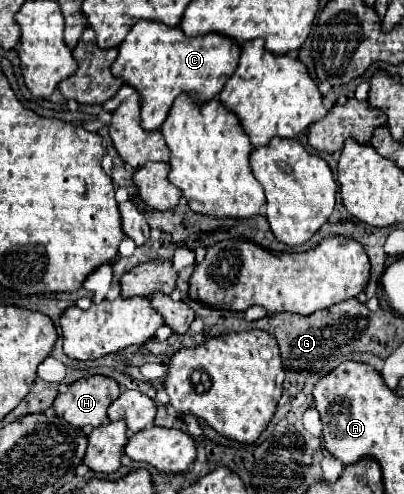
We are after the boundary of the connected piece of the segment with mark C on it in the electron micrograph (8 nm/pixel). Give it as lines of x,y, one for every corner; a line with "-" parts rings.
139,21
137,25
133,25
129,35
121,43
119,55
117,55
115,63
111,65
111,73
113,73
113,77
123,79
127,85
131,85
139,93
139,97
141,97
141,127
145,131
153,133
153,131
159,131
159,127
167,119
167,113
169,113
173,101
181,93
187,93
197,105
203,105
203,103
215,99
219,95
219,91
223,89
225,81
233,75
233,69
237,69
239,53
241,53
241,47
223,35
209,33
203,37
187,37
179,27
169,29
167,25
161,25
161,23

